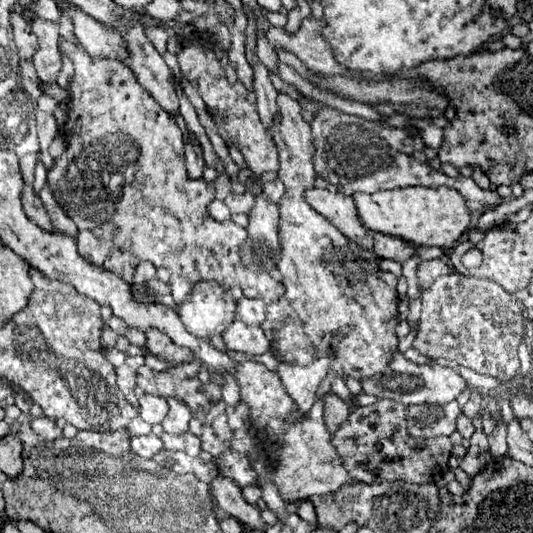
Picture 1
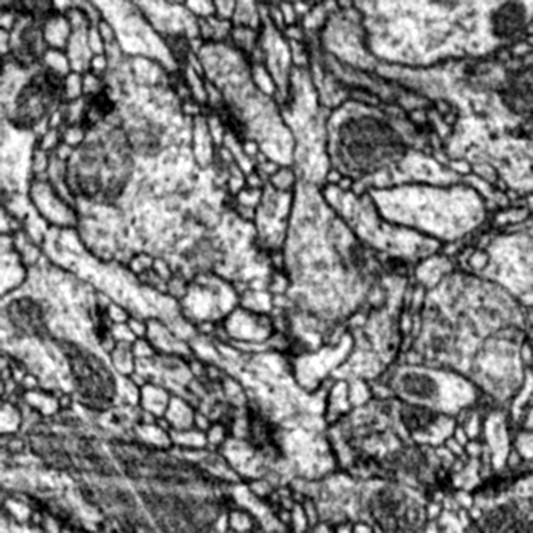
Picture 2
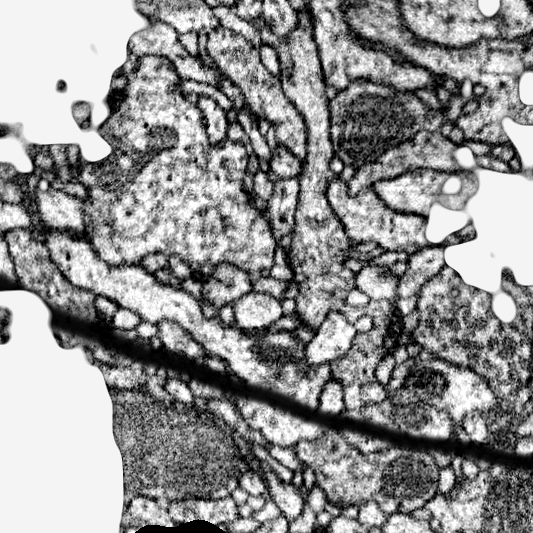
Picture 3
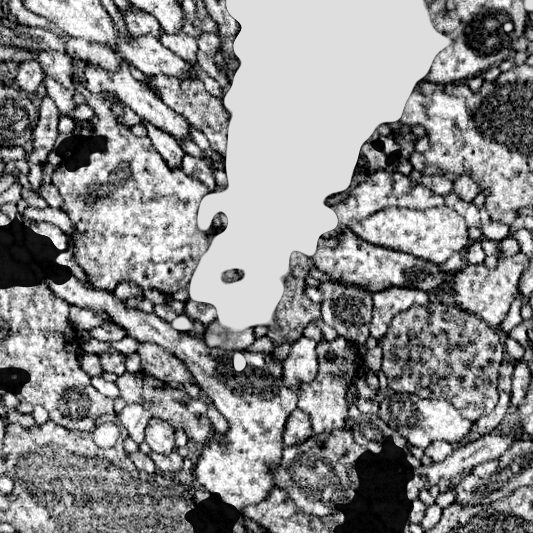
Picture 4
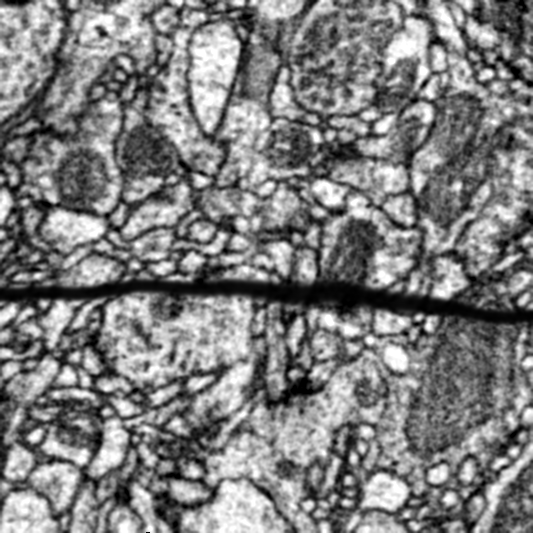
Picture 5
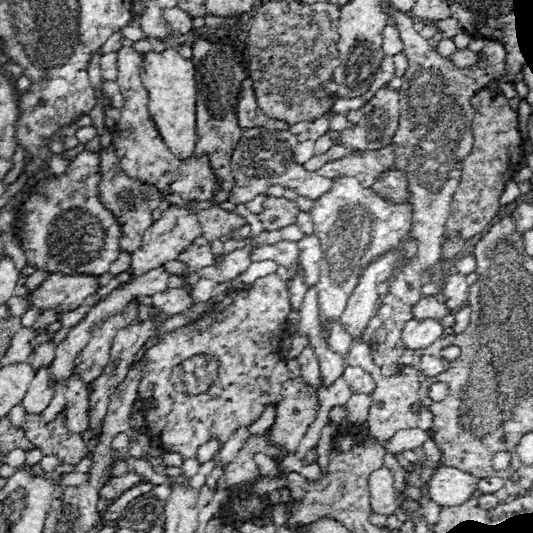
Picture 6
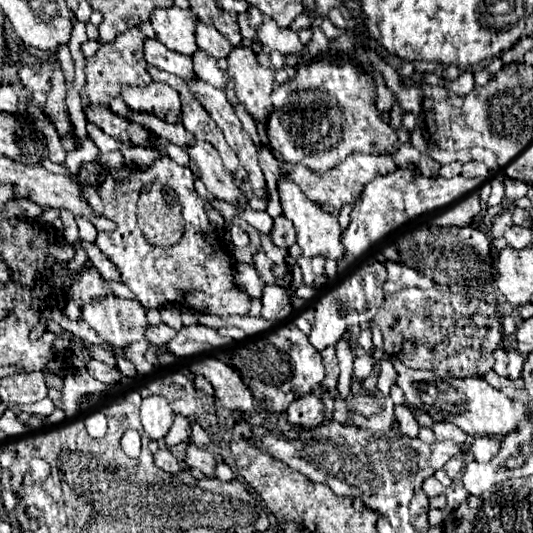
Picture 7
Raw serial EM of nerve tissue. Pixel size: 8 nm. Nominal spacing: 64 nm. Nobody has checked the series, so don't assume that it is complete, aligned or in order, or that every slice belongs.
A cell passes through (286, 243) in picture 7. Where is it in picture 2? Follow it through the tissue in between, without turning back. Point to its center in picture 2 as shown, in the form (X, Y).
(272, 212)

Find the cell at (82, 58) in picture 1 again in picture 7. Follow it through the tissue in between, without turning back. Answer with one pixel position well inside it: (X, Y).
(199, 274)

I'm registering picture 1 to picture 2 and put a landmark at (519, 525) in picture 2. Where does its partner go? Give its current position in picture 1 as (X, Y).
(523, 503)

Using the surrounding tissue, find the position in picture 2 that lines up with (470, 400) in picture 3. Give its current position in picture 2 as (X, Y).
(465, 404)

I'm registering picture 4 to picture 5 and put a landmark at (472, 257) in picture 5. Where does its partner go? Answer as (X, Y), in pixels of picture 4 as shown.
(252, 500)

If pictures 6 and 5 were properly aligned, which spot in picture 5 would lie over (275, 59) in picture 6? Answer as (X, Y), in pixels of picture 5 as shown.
(322, 51)

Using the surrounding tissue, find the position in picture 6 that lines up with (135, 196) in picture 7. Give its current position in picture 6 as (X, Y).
(179, 401)

